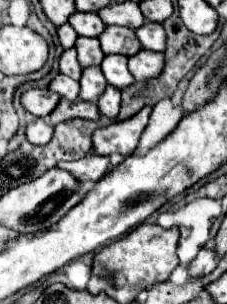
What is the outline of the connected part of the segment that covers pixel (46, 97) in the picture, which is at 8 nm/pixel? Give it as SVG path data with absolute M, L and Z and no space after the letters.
M32 88L32 90L26 90L26 92L22 94L22 98L20 98L22 106L24 106L30 114L40 116L40 118L48 116L48 114L56 108L58 100L60 100L60 96L56 96L56 94L54 94L52 90L48 90L48 88Z

